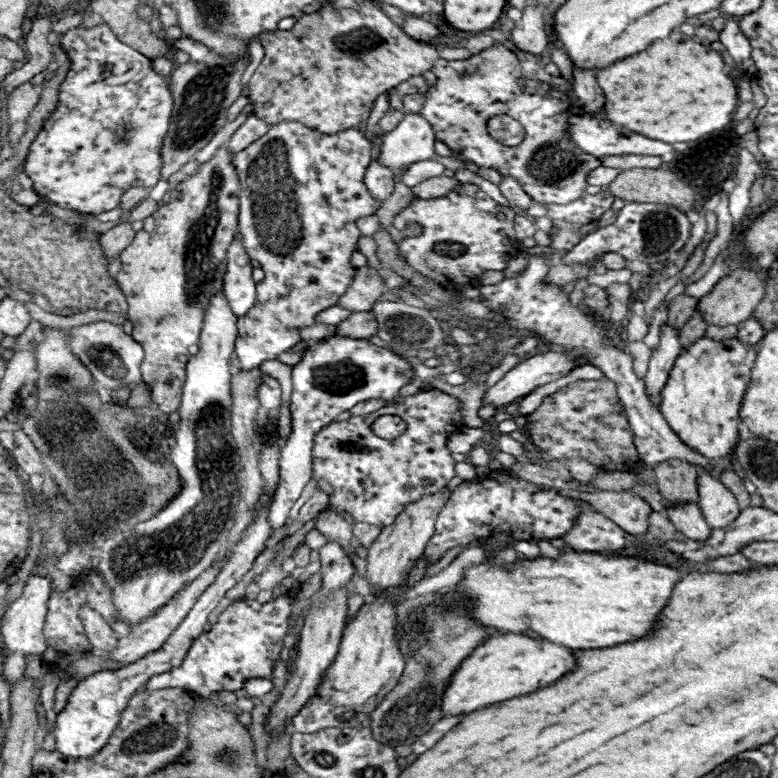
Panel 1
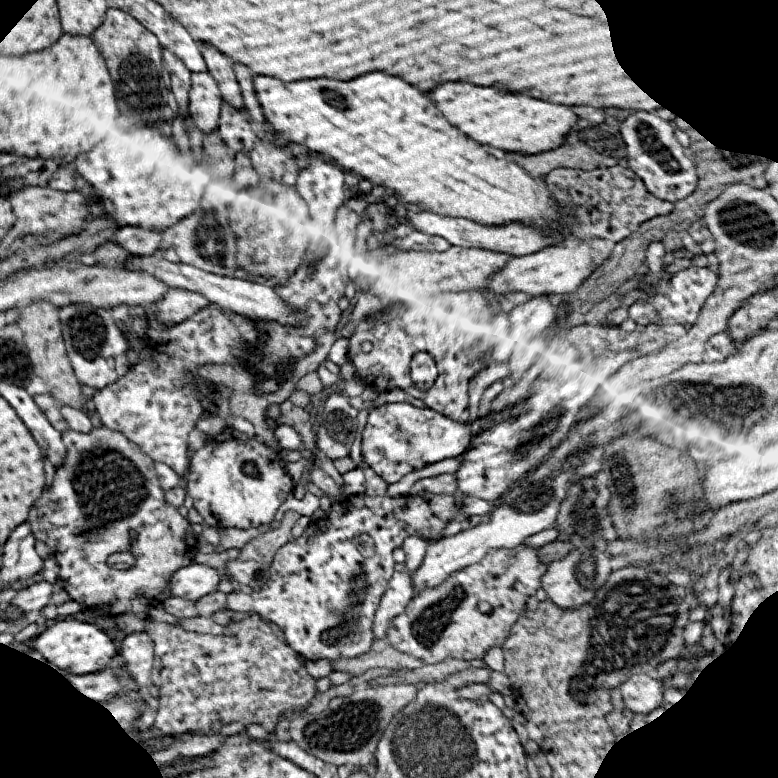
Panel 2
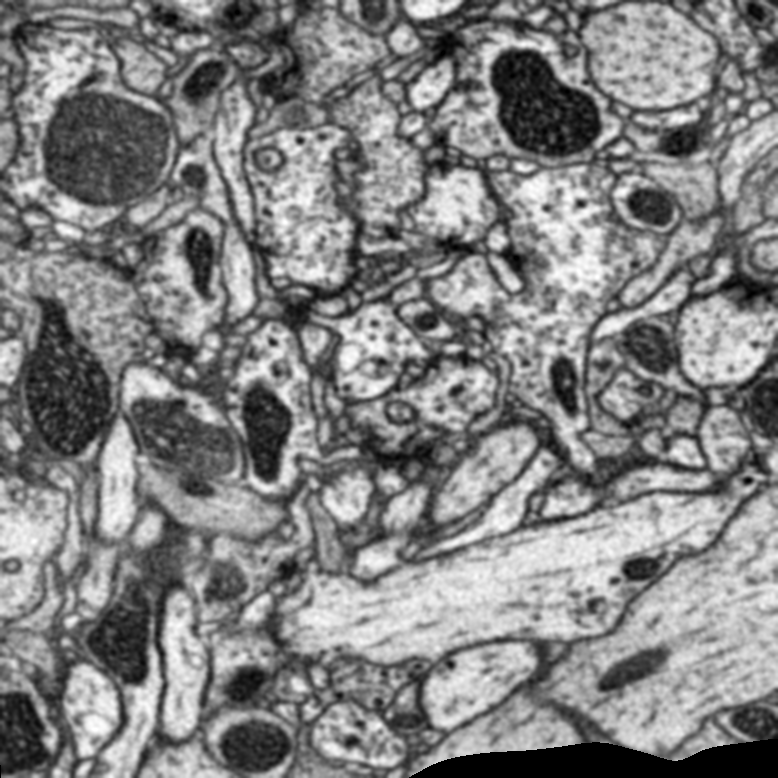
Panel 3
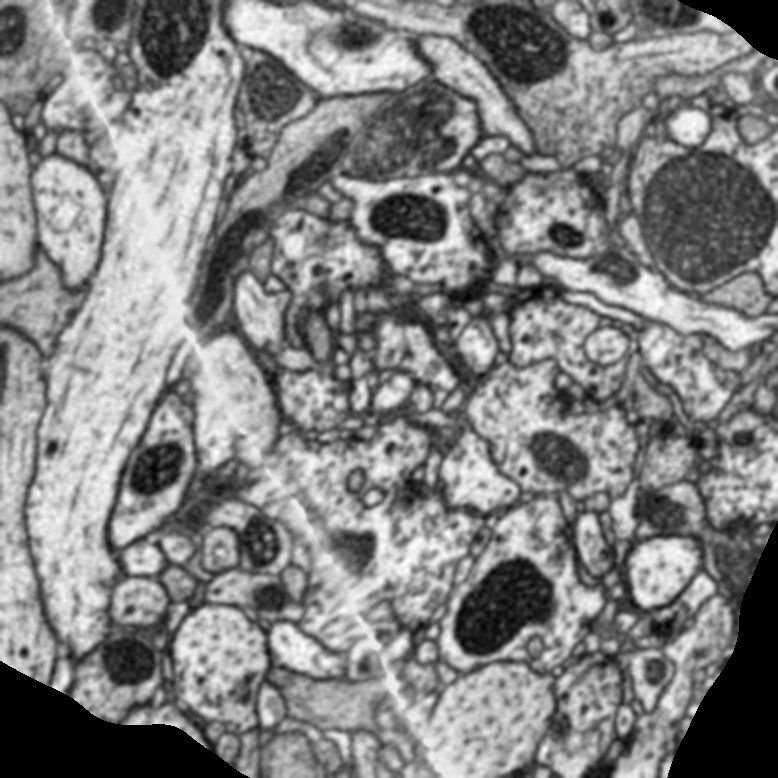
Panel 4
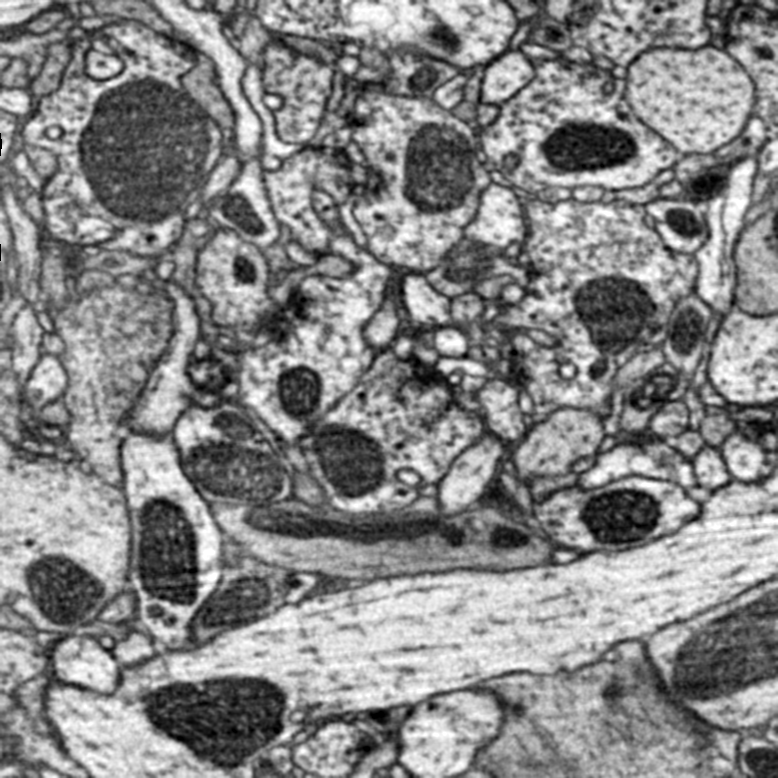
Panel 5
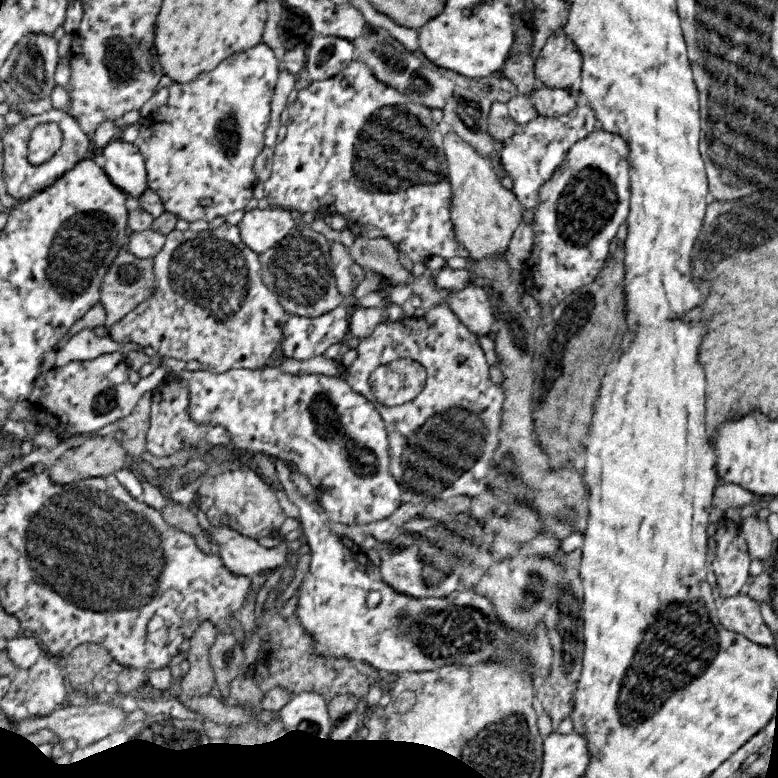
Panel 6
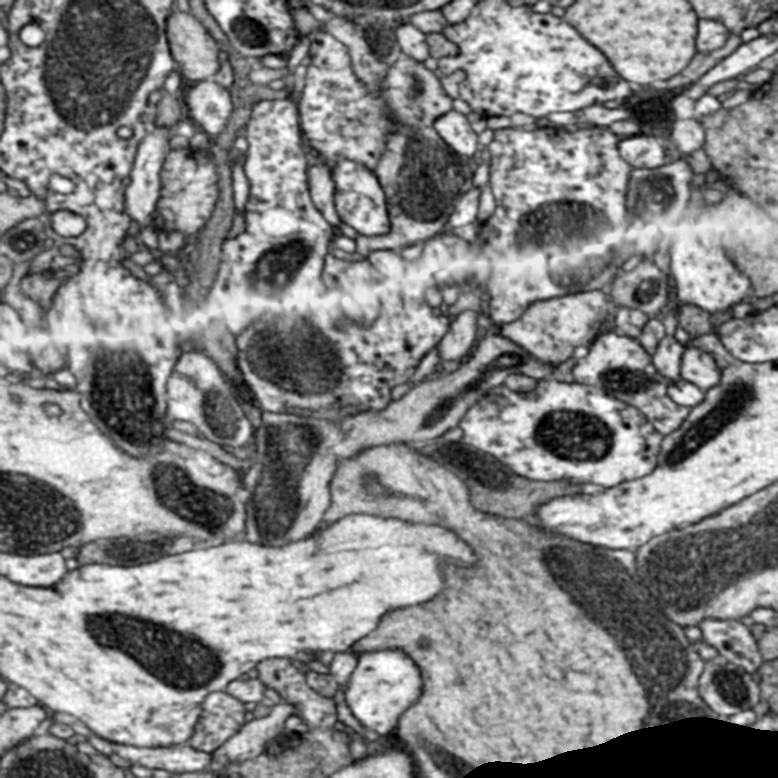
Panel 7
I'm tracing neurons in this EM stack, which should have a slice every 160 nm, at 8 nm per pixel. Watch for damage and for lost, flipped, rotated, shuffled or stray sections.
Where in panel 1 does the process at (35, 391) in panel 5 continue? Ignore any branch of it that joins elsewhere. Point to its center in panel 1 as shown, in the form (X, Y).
(10, 317)

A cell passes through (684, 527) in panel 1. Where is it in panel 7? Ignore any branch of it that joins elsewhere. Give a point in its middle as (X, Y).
(665, 358)

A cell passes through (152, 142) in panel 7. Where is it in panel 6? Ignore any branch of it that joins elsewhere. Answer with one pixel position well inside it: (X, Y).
(243, 556)

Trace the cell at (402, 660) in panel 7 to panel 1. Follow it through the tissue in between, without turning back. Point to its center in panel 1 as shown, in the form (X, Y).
(507, 666)

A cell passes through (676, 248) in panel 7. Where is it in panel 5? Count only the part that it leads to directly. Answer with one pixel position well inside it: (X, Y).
(753, 361)

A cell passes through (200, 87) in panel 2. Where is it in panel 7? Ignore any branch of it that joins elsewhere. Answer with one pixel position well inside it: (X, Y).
(696, 367)

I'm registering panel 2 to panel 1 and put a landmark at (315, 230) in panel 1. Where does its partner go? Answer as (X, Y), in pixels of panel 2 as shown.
(335, 554)

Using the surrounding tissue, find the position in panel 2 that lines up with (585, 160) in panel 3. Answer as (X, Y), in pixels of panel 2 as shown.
(105, 429)

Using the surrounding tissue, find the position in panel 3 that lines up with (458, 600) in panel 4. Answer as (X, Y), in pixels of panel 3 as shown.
(563, 152)

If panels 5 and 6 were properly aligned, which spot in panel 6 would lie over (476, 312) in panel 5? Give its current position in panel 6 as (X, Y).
(353, 281)

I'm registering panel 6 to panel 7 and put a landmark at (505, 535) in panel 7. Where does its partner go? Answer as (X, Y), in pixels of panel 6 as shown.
(656, 307)

